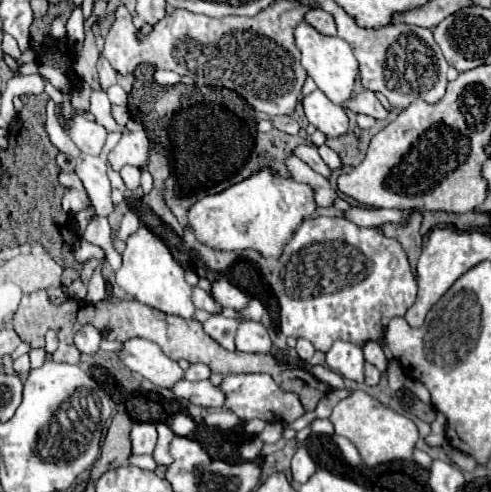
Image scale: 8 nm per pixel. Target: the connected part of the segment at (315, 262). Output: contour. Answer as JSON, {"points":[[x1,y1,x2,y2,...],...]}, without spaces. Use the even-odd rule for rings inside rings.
{"points":[[315,217,303,221,275,261,269,287,279,303,279,329,283,335,305,337,323,353,327,353,337,339,355,343,357,347,375,341,383,347,387,359,393,359,389,347,383,343,387,325,393,317,403,317,417,297,417,281,411,275,403,247,377,229,357,227,341,217]]}

